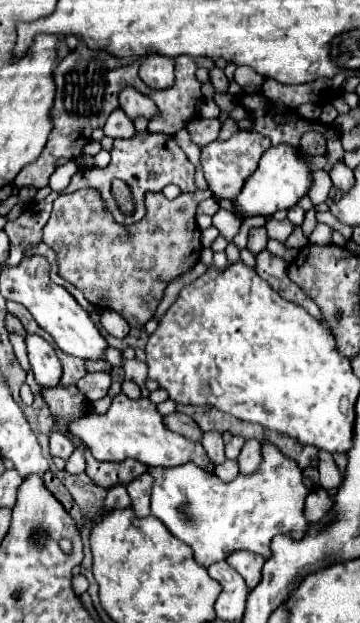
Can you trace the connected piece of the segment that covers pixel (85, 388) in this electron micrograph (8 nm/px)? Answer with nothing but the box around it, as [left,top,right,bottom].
[76,373,112,401]

